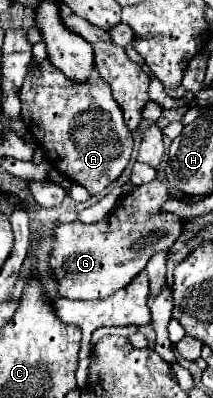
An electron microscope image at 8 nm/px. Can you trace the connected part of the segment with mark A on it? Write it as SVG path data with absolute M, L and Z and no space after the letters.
M48 60L40 62L40 70L42 76L32 78L28 74L20 90L22 120L36 144L48 150L48 162L58 172L86 188L88 194L102 194L120 178L132 154L132 134L124 124L122 110L96 70L88 84L76 84L60 70L54 70Z

